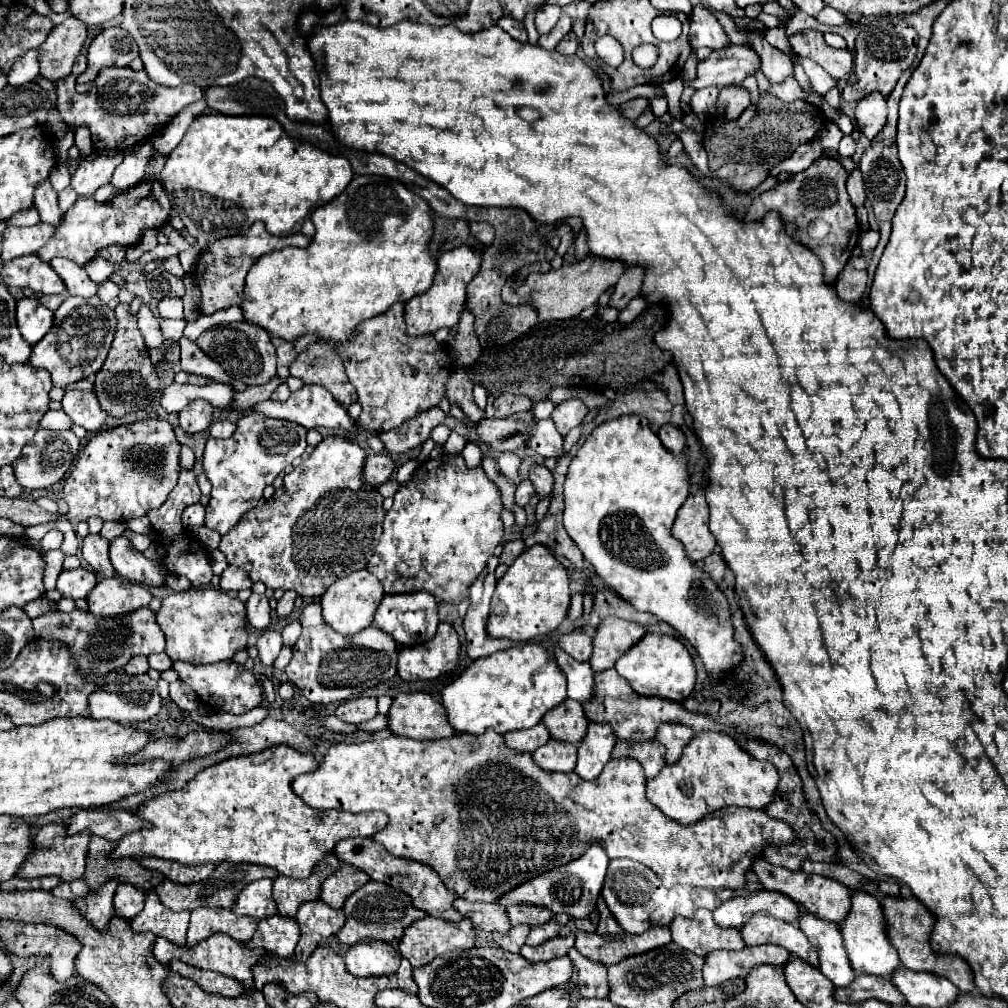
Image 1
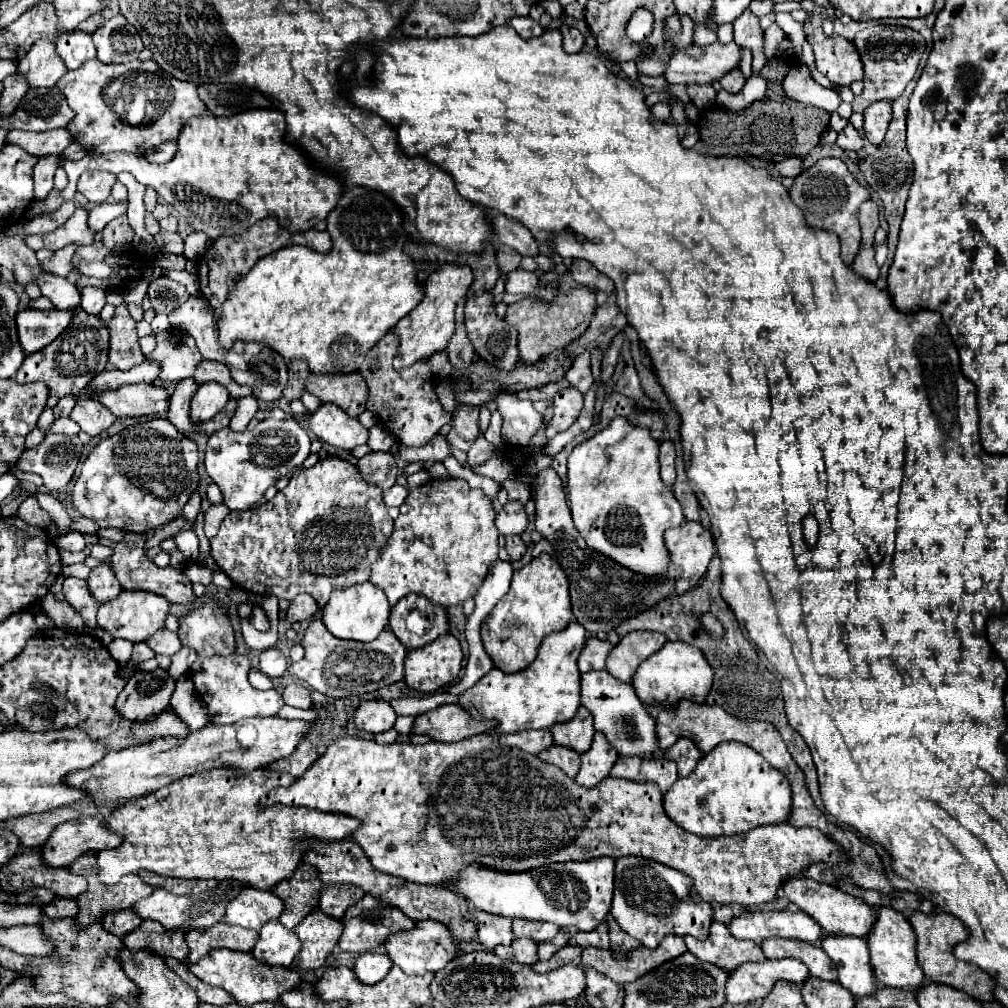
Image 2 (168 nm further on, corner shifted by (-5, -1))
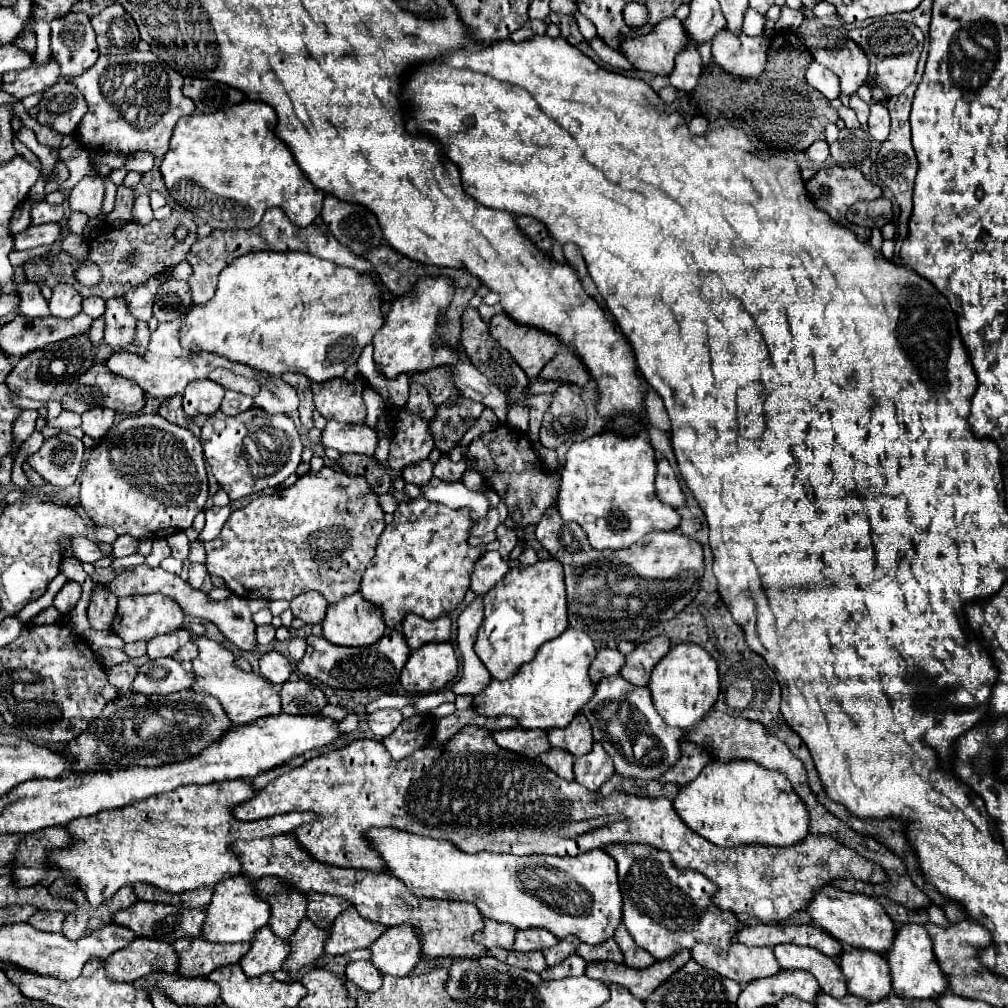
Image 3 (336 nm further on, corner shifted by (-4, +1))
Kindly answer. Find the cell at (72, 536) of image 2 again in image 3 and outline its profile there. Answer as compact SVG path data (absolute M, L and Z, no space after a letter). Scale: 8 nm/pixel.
M73 538L71 540L71 546L73 546L73 556L81 562L97 562L101 558L113 558L113 554L105 554L99 550L97 544L93 544L89 538Z

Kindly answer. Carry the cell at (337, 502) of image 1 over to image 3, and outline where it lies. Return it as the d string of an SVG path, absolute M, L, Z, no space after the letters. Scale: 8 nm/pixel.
M327 466L319 472L309 470L293 486L271 496L257 496L245 508L235 510L221 534L205 544L205 566L209 574L223 578L233 594L247 600L293 600L303 592L317 590L327 602L339 602L359 590L361 574L373 560L377 540L385 528L383 518L385 512L365 478Z

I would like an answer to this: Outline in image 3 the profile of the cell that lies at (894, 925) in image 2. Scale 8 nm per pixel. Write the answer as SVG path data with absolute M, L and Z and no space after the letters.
M901 926L897 932L897 938L893 942L893 948L887 952L887 960L891 966L891 978L893 978L893 992L899 998L917 998L917 1000L937 1000L943 996L949 988L947 976L941 972L933 942L925 926Z

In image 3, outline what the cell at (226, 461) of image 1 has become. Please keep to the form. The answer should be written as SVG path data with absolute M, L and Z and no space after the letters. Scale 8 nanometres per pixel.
M221 410L209 416L201 428L201 444L205 450L205 460L219 486L227 492L231 500L239 500L261 492L263 488L275 488L285 478L289 478L299 462L303 444L293 420L285 414L275 414L259 418L257 414L247 416L249 426L243 422L243 414L225 416Z

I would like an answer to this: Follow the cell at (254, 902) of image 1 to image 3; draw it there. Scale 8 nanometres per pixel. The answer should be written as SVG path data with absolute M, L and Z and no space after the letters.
M241 874L231 876L213 888L213 900L205 908L205 914L201 938L207 942L249 942L249 938L269 922L269 906L265 906L261 898L253 898L253 882L245 882Z

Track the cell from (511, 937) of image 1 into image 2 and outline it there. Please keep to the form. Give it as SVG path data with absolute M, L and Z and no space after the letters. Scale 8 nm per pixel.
M516 938L510 946L498 946L496 952L502 956L506 954L506 958L518 962L518 964L534 964L538 962L538 956L536 956L536 944L534 940L526 940L526 938Z

